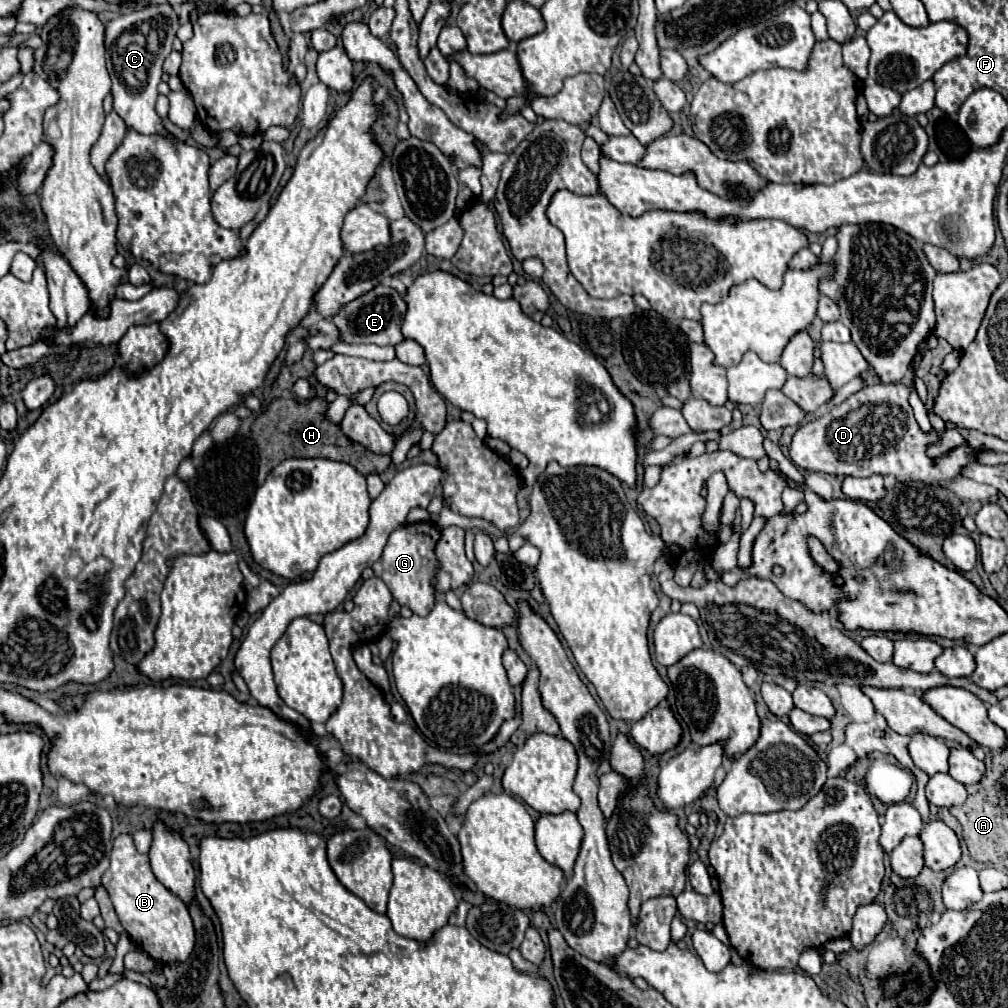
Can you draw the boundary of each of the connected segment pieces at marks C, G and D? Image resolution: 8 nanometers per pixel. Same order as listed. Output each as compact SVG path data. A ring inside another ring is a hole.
M164 1L164 5L152 5L140 11L130 11L126 15L120 15L116 19L110 19L106 23L106 35L104 35L104 47L106 47L106 67L112 79L112 95L114 95L114 111L126 121L130 129L136 129L138 133L150 135L150 133L166 133L162 119L154 111L156 97L158 97L158 83L162 81L162 63L172 51L172 41L176 39L176 31L180 29L180 19L176 7ZM154 41L160 41L158 47L154 47Z
M420 521L420 523L406 523L394 529L388 537L382 557L372 565L376 577L380 577L386 587L390 589L392 597L412 609L412 613L424 617L432 611L436 603L436 589L432 587L434 577L440 571L434 547L440 539L440 529L434 521Z
M880 383L874 387L862 387L858 393L848 397L844 403L840 403L838 407L832 407L836 411L828 411L826 419L822 415L796 431L792 445L790 445L792 461L806 471L822 471L822 473L830 473L830 475L852 475L852 477L868 477L868 475L878 473L878 475L894 475L898 481L934 483L934 481L952 479L952 477L960 475L962 467L974 461L974 451L968 445L960 445L960 447L952 449L950 455L936 459L936 463L930 461L926 455L926 445L940 439L940 435L936 431L932 431L932 433L920 431L920 427L914 419L912 407L908 403L908 395L910 395L910 387L906 387L902 383L890 383L890 385Z

